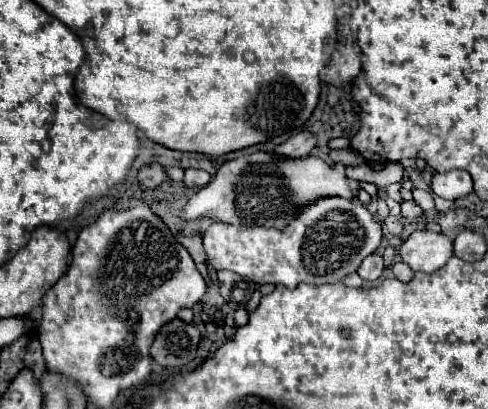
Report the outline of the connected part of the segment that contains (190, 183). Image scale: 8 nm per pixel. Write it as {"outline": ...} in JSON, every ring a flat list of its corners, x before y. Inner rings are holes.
{"outline":[[186,169,184,175,184,185,190,189,200,189,210,181,210,173,202,171,202,169]]}

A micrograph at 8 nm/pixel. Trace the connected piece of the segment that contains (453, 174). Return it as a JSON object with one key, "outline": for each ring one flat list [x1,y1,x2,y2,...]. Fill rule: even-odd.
{"outline":[[446,171,432,177,432,191,442,199,458,199,472,193,472,177,466,171]]}

